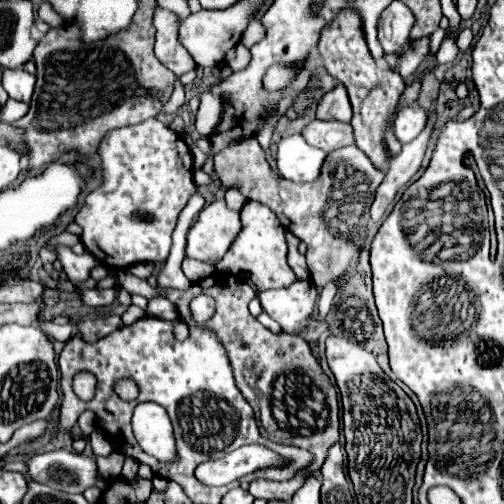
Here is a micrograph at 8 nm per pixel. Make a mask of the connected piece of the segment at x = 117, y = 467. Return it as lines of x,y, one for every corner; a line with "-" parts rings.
115,450
109,458
103,458
103,456
97,456
97,466
99,466
99,474
105,478
105,480
115,480
119,478
121,474
121,468
123,468
123,456

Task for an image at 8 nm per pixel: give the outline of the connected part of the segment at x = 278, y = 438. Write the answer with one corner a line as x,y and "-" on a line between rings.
215,272
205,280
191,284
191,288
187,288
185,292
165,292
165,296
177,306
183,318
189,316
189,300
199,294
207,294
217,302
217,312
211,318
209,326
227,350
235,372
235,382
245,400
255,410
261,436
279,444
293,444
315,454
315,462
311,464
309,474
319,478
317,472
323,466
331,444
339,442
339,398
335,384
311,354
309,344
301,336
291,336
285,332
273,334
271,330
261,326
247,308
247,304
257,294
247,284
247,280
239,276

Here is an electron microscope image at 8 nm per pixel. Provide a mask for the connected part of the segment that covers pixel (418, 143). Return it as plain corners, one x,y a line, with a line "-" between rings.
435,114
429,116
429,122
427,122
425,130
413,142
403,144
403,150
401,150
399,156
393,156
389,160
389,166
387,166
387,172
385,172
385,180
377,188
377,196
375,196
375,202
371,206
371,220
373,222
383,218
385,208
393,202
397,190
401,186
409,184
411,178
415,176
415,172
419,170
423,154
425,154
425,148
427,148
427,140
429,140
429,134
431,134
431,128
433,128
433,122
435,122

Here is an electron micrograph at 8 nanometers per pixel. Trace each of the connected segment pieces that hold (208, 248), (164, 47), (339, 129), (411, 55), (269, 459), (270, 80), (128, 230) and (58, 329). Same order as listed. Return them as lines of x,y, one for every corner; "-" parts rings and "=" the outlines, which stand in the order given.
215,200
201,210
197,222
189,230
185,256
217,264
239,234
239,228
239,212
229,210
225,206
225,200
=
163,8
155,10
155,28
157,28
155,54
177,78
195,68
193,58
179,44
179,24
181,20
179,16
173,16
173,12
167,12
=
313,120
303,130
303,138
311,146
317,146
317,148
321,148
321,150
325,150
329,154
329,152
333,152
337,148
353,144
353,128
351,128
351,124
343,124
343,122
=
429,36
414,41
411,48
400,58
399,73
405,81
413,75
429,53
=
261,444
241,446
229,452
229,456
231,458
221,458
221,460
211,460
201,464
195,472
197,478
207,486
223,486
257,470
279,468
289,464
287,458
275,454
273,450
=
273,66
271,68
271,74
265,78
265,88
267,90
279,90
279,88
287,88
289,84
295,86
297,82
297,74
295,74
295,68
291,70
285,68
285,66
=
159,120
109,132
99,146
105,182
93,190
75,222
81,226
81,242
111,270
125,270
139,262
165,262
177,218
197,186
193,182
193,156
183,138
=
40,322
42,330
52,337
54,340
66,343
70,340
72,336
73,326
71,324
67,325
57,325
54,322

